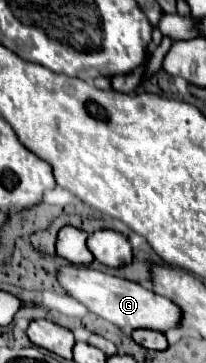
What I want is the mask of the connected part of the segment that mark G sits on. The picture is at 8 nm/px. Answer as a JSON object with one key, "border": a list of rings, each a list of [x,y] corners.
{"border":[[[85,265],[59,267],[57,281],[67,291],[67,295],[71,295],[79,303],[83,303],[91,313],[95,313],[101,319],[111,321],[113,325],[117,325],[121,329],[141,329],[143,327],[143,329],[167,333],[167,329],[177,327],[177,319],[181,319],[181,311],[177,311],[177,307],[173,307],[173,301],[169,301],[161,295],[155,295],[153,291],[149,291],[133,281],[113,277],[109,273],[89,269]]]}

